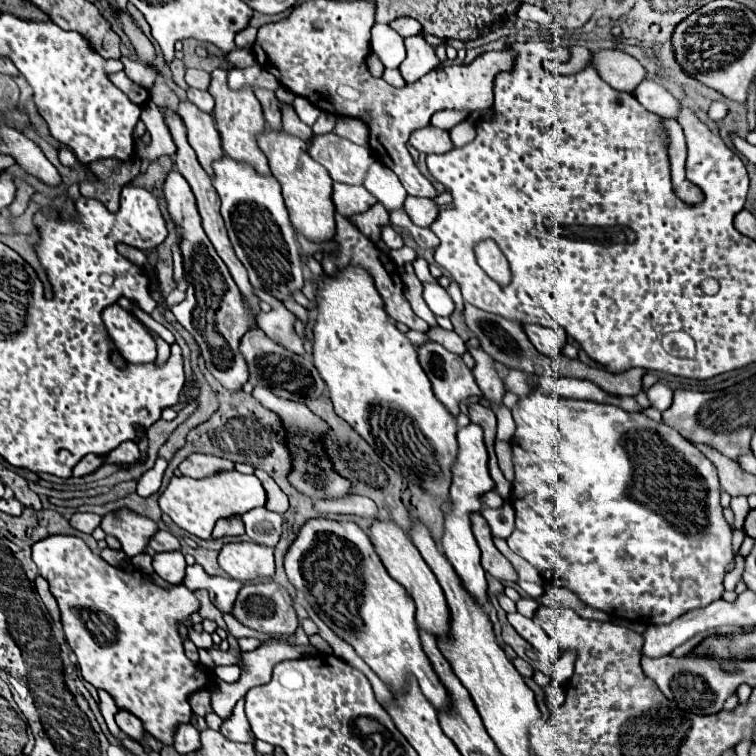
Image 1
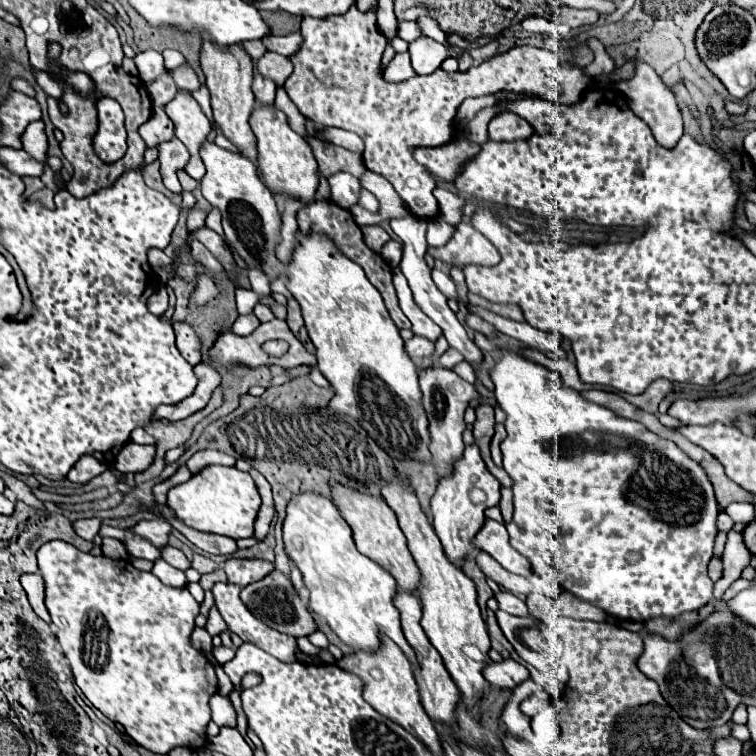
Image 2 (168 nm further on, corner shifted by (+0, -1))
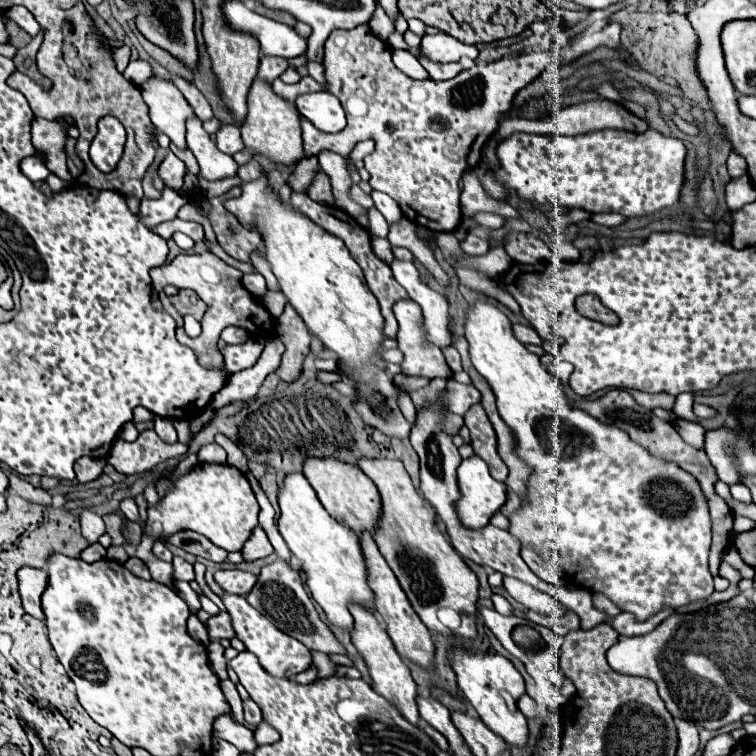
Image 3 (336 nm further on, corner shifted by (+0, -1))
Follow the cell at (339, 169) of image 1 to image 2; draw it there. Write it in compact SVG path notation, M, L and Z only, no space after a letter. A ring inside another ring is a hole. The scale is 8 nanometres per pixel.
M337 172L329 178L329 186L331 186L331 200L341 208L351 208L357 202L361 184L359 178L355 178L353 174Z

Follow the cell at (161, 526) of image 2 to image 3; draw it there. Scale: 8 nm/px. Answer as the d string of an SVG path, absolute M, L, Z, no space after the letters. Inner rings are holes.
M197 464L191 472L179 476L169 492L159 498L159 504L149 506L147 512L149 518L145 536L137 548L151 550L153 542L159 538L167 538L181 530L193 530L201 536L207 536L207 540L211 540L217 548L223 548L225 552L237 552L257 526L259 504L247 478L237 468L227 464Z

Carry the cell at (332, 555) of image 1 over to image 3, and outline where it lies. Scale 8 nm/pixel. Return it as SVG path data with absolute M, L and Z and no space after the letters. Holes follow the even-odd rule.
M291 472L283 478L277 500L281 508L281 516L277 520L279 534L287 542L293 556L301 562L301 568L307 572L307 586L315 602L325 610L331 624L351 630L353 616L347 608L349 602L359 602L363 606L373 602L359 538L351 528L341 524L319 504L319 498L311 492L311 484L307 484L307 478L301 472Z

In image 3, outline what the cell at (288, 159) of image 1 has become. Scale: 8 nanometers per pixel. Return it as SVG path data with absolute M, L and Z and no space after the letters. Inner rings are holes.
M255 78L249 98L247 98L247 116L241 126L241 138L247 148L255 150L257 154L271 158L281 164L295 164L303 156L303 144L301 144L301 116L293 102L287 102L285 98L277 96L269 82Z

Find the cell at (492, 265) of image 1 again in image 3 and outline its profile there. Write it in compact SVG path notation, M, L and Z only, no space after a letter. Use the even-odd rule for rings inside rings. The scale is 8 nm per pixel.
M467 234L467 238L465 238L465 242L461 244L461 248L467 252L467 254L473 254L473 256L483 256L483 254L487 254L489 252L489 244L485 242L485 240L481 240L481 238L477 238L475 234Z

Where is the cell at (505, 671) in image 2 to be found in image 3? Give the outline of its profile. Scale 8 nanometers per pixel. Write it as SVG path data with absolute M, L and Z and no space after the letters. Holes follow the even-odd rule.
M451 648L449 650L449 662L457 676L457 686L465 700L477 710L481 720L499 734L507 744L523 748L527 744L527 720L517 708L517 700L521 694L525 694L525 682L523 676L515 670L515 666L503 658L501 654L489 654L489 652L473 652L467 648Z

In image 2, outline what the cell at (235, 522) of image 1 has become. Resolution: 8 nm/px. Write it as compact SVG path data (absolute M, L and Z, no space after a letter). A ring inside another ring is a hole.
M183 524L183 534L191 544L197 548L209 552L209 554L233 554L237 550L237 542L229 536L219 536L219 534L201 534Z

